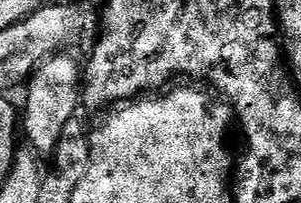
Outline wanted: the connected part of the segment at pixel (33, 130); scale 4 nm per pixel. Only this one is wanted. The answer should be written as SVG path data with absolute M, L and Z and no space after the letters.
M71 54L52 56L50 60L45 61L38 71L35 72L35 75L31 77L25 88L25 91L27 91L27 112L25 108L21 126L25 131L26 143L39 154L44 154L43 152L47 152L47 154L55 153L57 146L61 142L61 134L65 131L65 125L69 123L69 118L73 118L80 111L79 104L81 108L81 105L84 103L84 69L73 57L67 55Z

